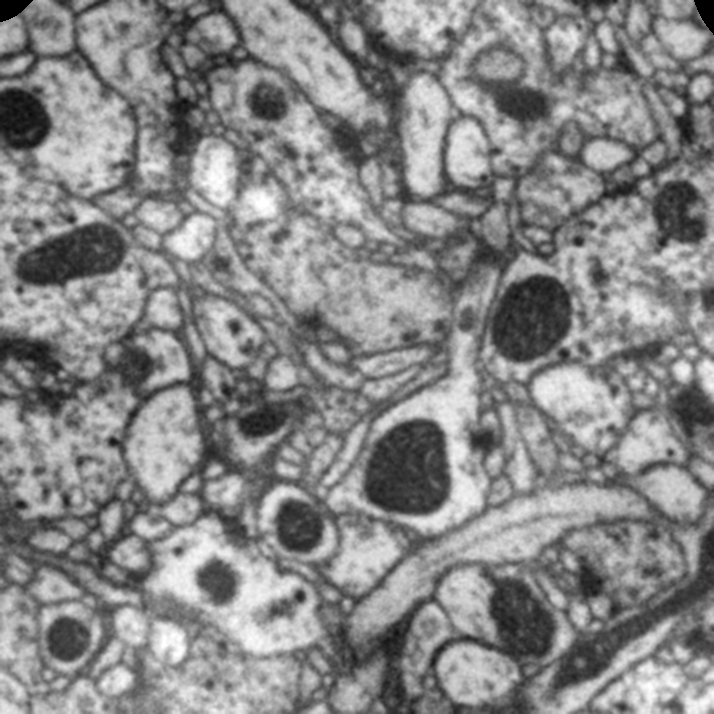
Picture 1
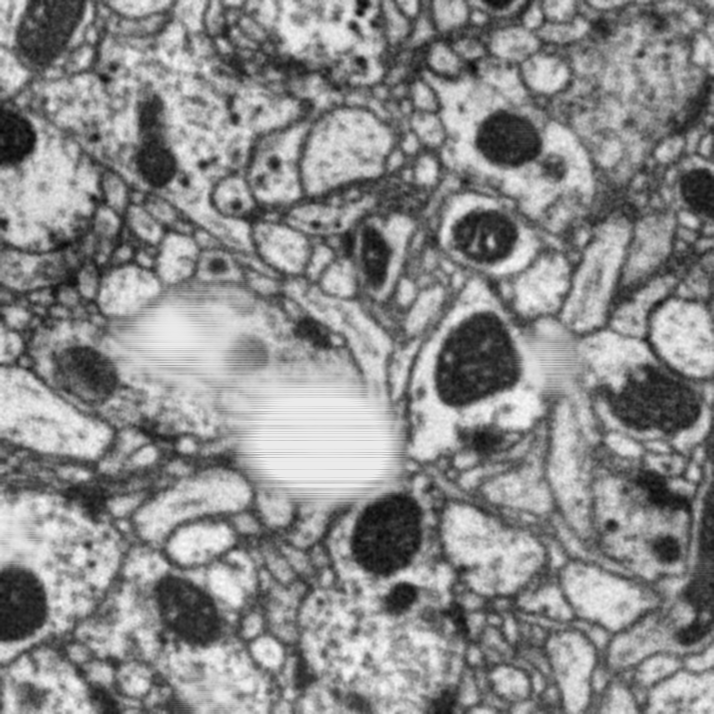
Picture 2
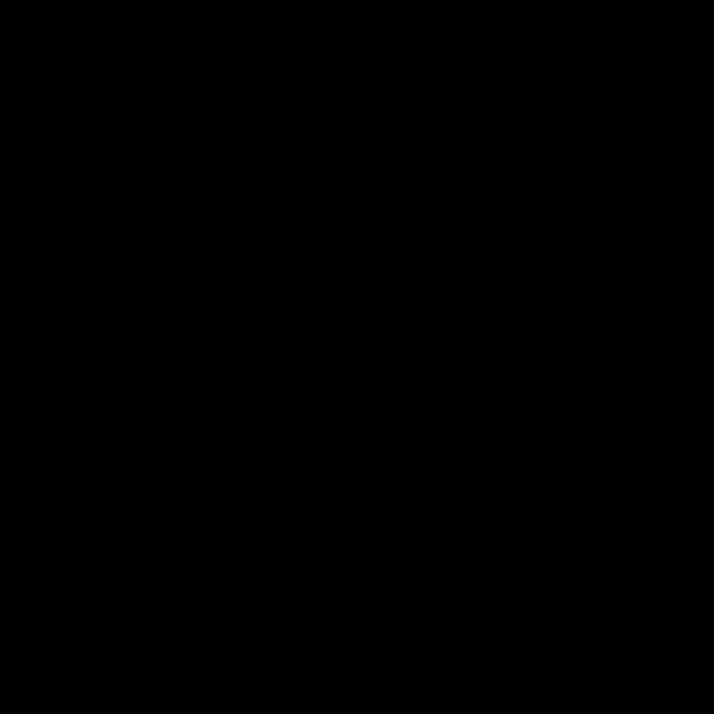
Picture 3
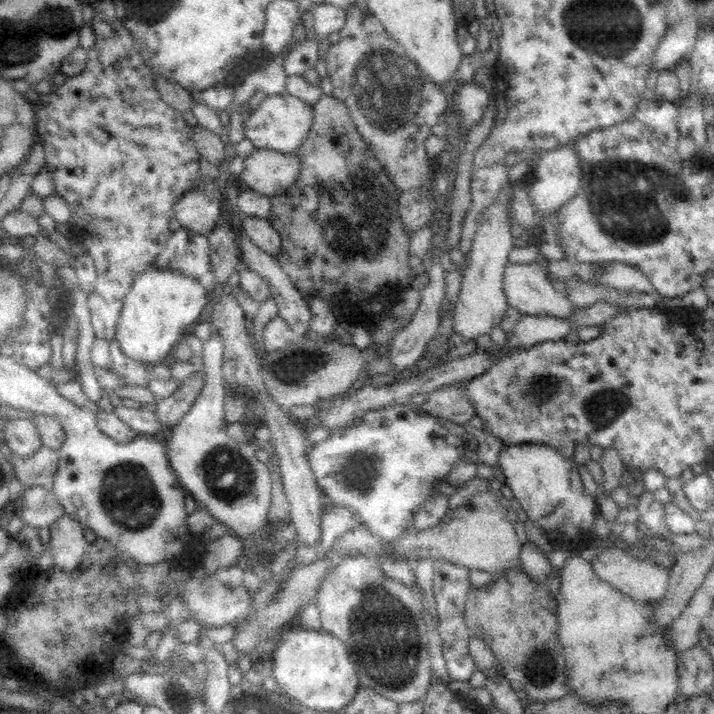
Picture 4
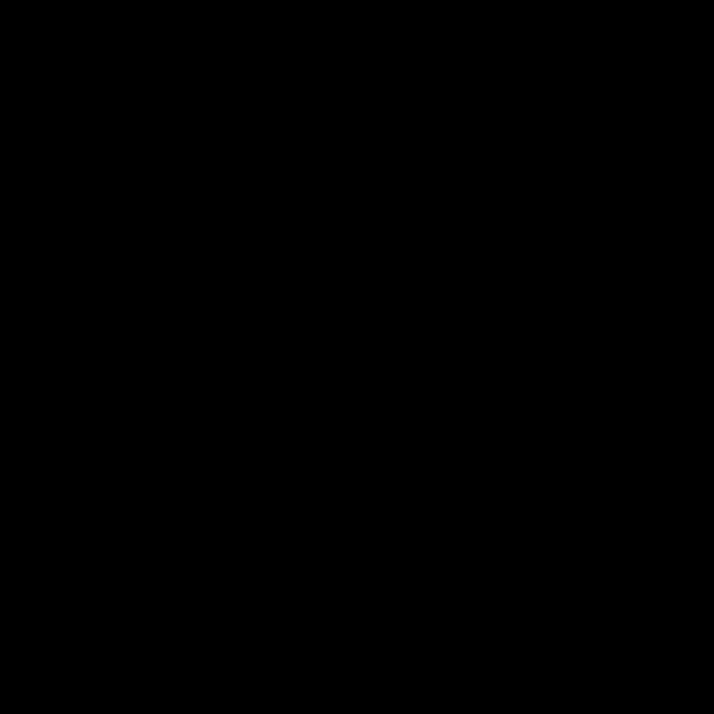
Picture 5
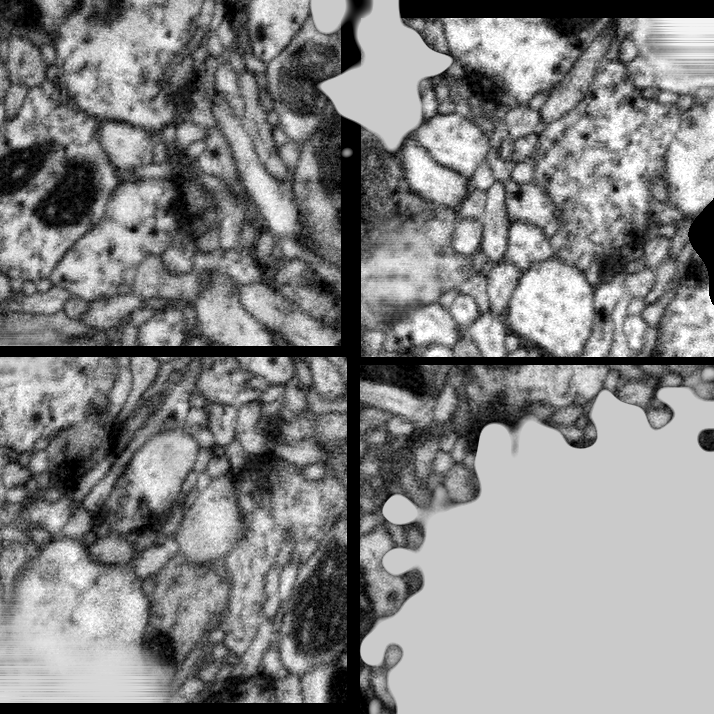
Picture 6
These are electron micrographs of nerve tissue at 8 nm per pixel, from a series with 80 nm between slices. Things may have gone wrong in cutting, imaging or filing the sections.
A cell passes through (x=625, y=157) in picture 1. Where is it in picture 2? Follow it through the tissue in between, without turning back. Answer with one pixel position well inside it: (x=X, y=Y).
(x=268, y=652)

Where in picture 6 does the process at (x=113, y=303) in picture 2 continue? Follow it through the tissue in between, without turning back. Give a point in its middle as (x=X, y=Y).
(x=454, y=142)

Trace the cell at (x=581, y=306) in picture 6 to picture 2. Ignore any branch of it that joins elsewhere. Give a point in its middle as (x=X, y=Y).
(x=350, y=145)

